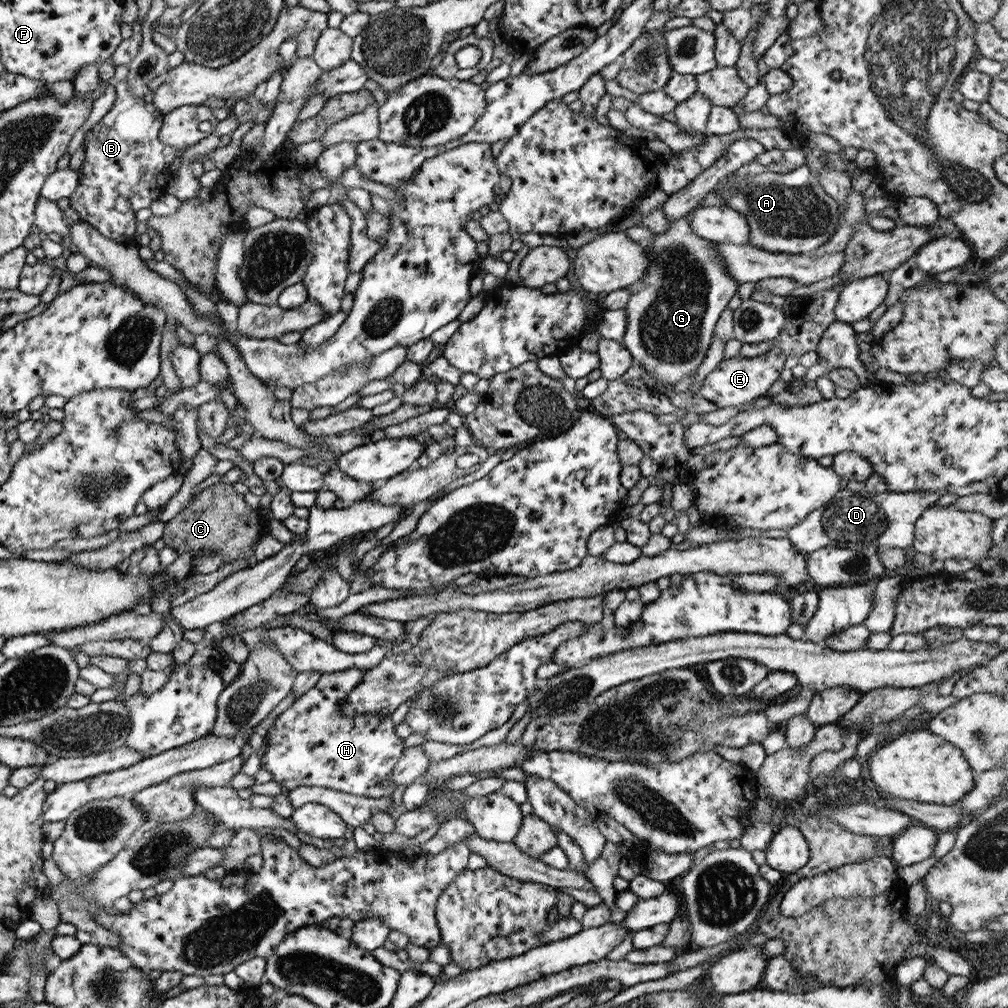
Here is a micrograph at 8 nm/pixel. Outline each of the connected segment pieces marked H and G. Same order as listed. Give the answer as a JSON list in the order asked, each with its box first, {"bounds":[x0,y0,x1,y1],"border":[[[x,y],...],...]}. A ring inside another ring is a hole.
[{"bounds":[260,667,404,799],"border":[[[353,667],[320,675],[317,682],[300,694],[266,729],[267,747],[260,757],[260,768],[267,770],[284,792],[299,786],[319,786],[365,798],[379,799],[391,796],[394,788],[387,784],[387,777],[404,747],[403,741],[394,733],[390,714],[366,712],[359,716],[344,717],[340,713],[339,704],[353,687],[359,684],[365,671]]]},{"bounds":[621,212,738,385],"border":[[[690,212],[681,218],[668,221],[668,229],[662,234],[653,234],[650,240],[643,242],[647,249],[648,267],[642,277],[627,289],[631,297],[623,309],[626,315],[626,327],[621,338],[622,345],[630,352],[633,362],[639,363],[653,378],[668,385],[674,385],[685,374],[696,372],[703,360],[705,351],[711,344],[714,331],[718,329],[717,320],[725,310],[731,295],[737,292],[738,282],[730,277],[711,242],[699,238],[690,229]]]}]

